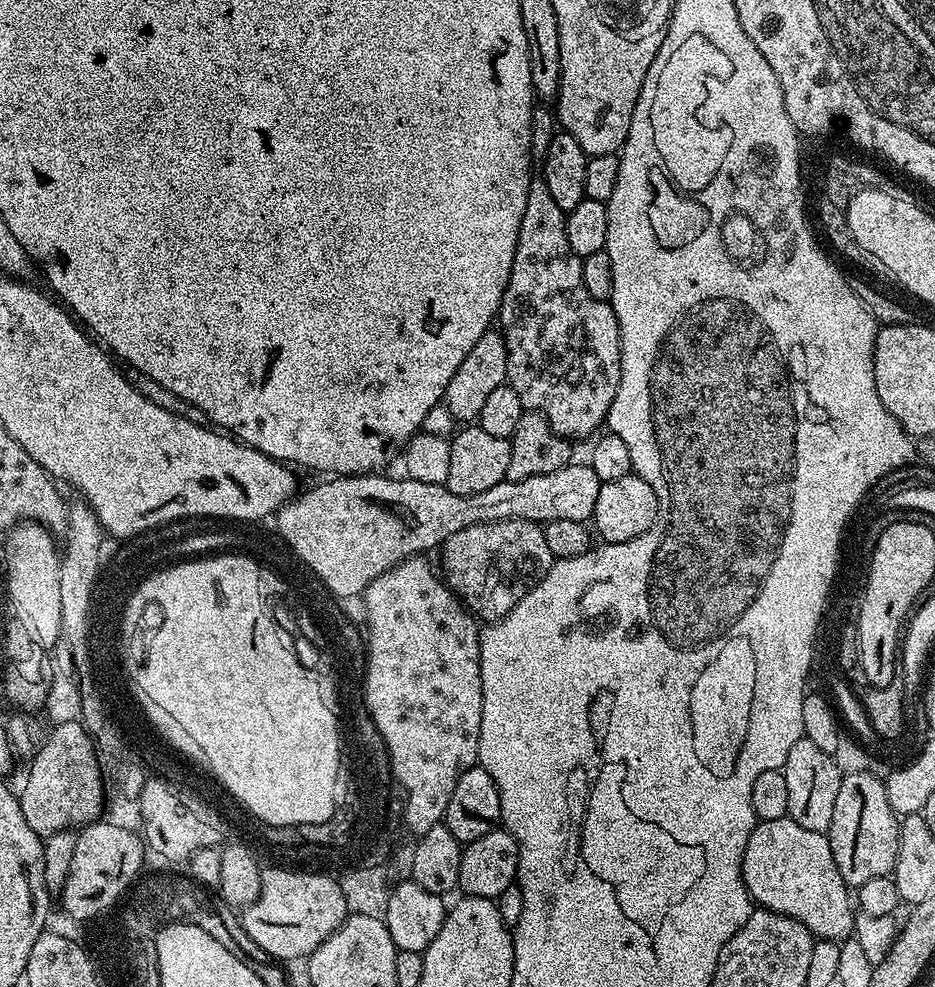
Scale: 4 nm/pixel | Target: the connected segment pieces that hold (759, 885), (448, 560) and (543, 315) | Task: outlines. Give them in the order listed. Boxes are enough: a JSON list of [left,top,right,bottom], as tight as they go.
[[742,818,854,942],[443,520,554,622],[498,178,622,442]]

